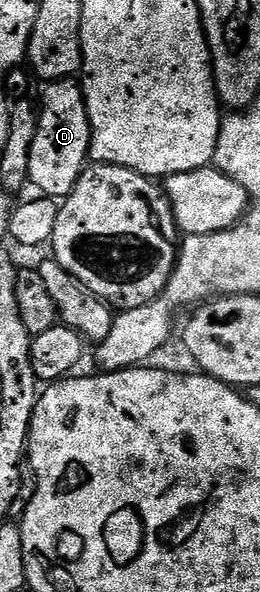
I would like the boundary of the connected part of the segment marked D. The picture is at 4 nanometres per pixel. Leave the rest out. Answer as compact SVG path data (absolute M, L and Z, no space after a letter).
M75 79L54 80L45 88L48 89L45 90L44 97L39 97L38 100L40 121L34 134L34 146L30 146L28 179L31 187L36 187L40 191L37 193L45 197L67 198L90 160L90 118L83 87Z

